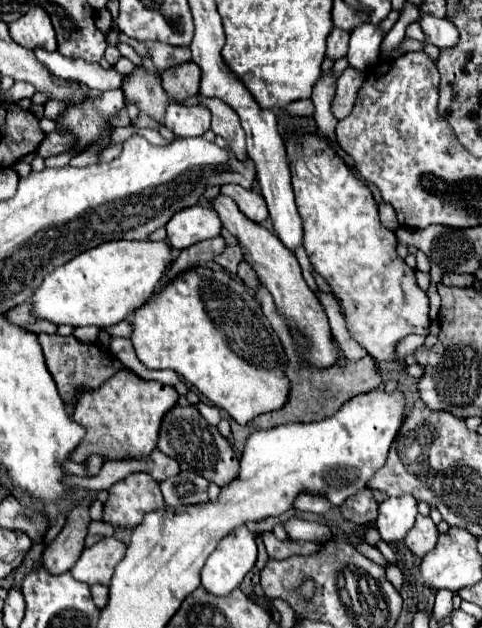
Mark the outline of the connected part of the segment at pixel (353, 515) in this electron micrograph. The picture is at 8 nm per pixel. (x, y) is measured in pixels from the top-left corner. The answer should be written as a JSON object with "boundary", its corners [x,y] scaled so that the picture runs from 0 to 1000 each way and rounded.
{"boundary":[[[749,779],[737,788],[720,791],[720,798],[703,807],[707,820],[741,836],[774,833],[782,826],[782,801],[774,801],[770,779]]]}

